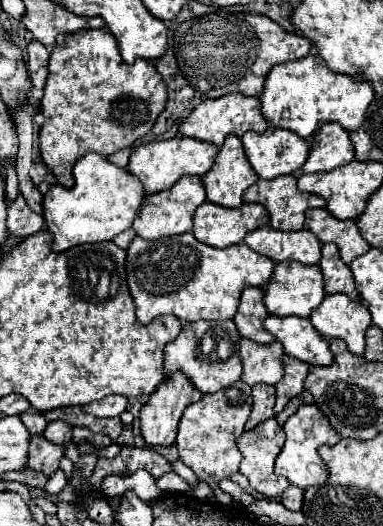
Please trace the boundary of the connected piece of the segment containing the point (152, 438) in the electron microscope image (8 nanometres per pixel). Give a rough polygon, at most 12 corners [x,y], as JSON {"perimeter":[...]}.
{"perimeter":[[182,373],[140,409],[150,447],[170,447],[184,409],[202,395]]}

